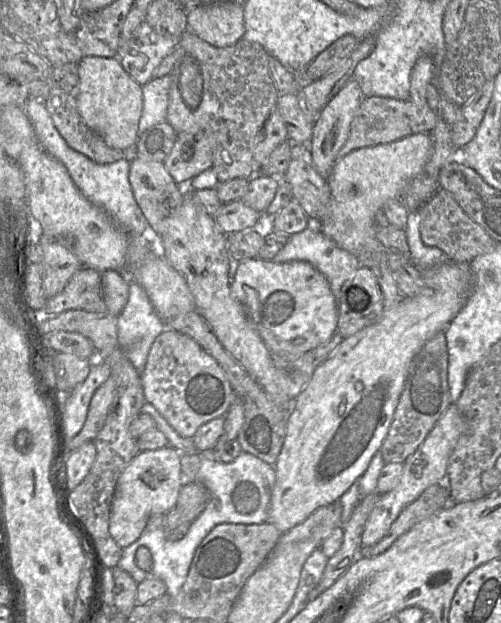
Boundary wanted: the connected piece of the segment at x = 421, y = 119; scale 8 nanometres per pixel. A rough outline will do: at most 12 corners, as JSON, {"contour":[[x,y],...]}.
{"contour":[[433,60],[412,69],[407,99],[364,97],[337,160],[358,148],[431,133]]}

